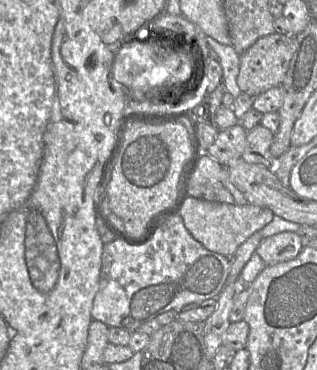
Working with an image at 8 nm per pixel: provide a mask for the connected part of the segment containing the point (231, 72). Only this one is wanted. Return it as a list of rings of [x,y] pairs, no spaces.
[[[206,36],[206,42],[215,52],[222,67],[222,85],[225,91],[234,98],[238,97],[241,90],[237,84],[237,77],[240,68],[240,55],[232,45],[224,45],[210,36]]]

